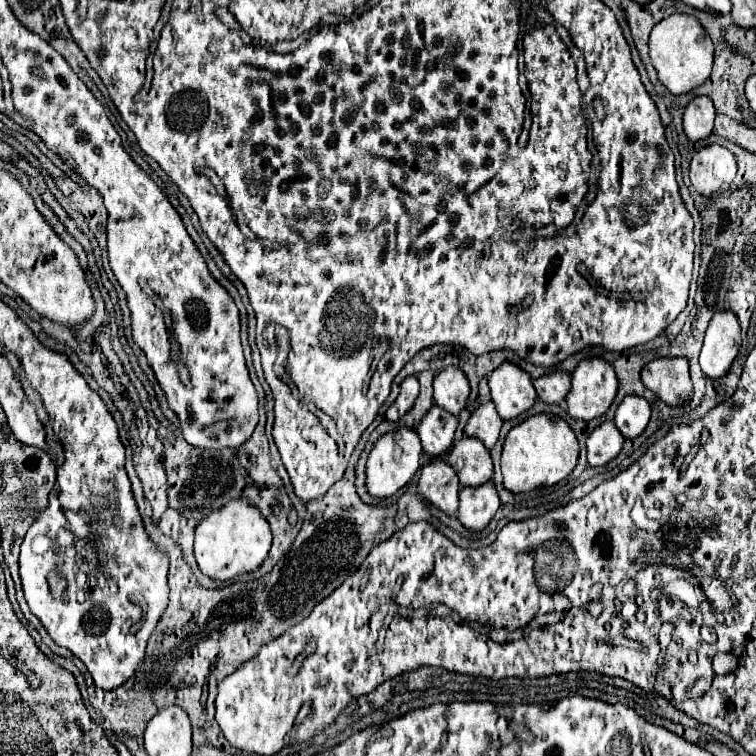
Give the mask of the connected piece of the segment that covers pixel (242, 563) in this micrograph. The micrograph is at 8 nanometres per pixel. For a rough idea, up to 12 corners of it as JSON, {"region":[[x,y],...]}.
{"region":[[242,498],[196,526],[202,574],[230,580],[266,560],[272,532]]}

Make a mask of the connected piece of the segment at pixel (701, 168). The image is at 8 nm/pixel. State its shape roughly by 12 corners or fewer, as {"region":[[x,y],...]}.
{"region":[[724,146],[700,148],[690,162],[702,196],[728,190],[736,158]]}

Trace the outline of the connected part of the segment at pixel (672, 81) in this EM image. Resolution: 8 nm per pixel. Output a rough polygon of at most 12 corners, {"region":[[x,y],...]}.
{"region":[[694,16],[650,32],[650,60],[672,94],[710,76],[714,44]]}

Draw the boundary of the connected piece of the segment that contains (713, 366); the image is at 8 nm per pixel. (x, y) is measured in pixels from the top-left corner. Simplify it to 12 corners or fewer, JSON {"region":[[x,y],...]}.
{"region":[[716,312],[700,352],[708,378],[724,376],[740,350],[734,312]]}

